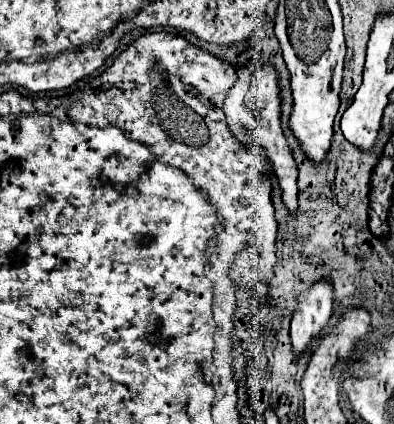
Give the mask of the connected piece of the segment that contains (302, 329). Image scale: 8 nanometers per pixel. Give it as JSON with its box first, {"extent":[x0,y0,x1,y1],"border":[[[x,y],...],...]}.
{"extent":[290,279,332,355],"border":[[[320,279],[314,285],[310,285],[308,289],[304,289],[298,297],[296,297],[296,305],[292,309],[292,317],[290,317],[290,337],[292,337],[292,347],[294,347],[294,355],[302,355],[304,347],[318,337],[318,333],[322,333],[320,329],[328,325],[330,315],[332,315],[332,281],[328,279]]]}

